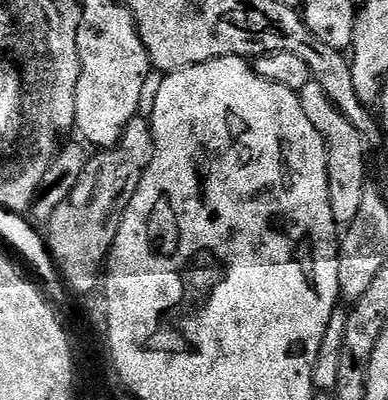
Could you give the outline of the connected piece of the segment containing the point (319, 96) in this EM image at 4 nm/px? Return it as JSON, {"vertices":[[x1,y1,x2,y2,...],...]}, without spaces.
{"vertices":[[309,81,299,93,303,112,307,112,307,120,315,124,315,128,325,141,331,212,338,227,344,228,351,220,355,220,355,216,359,216,359,203,363,200,363,192,367,185,367,179,365,179,367,143,365,137,355,128,355,124,351,124,351,120,347,120,347,116,343,116,343,112,335,108,327,92,323,92,323,88,317,82]]}

